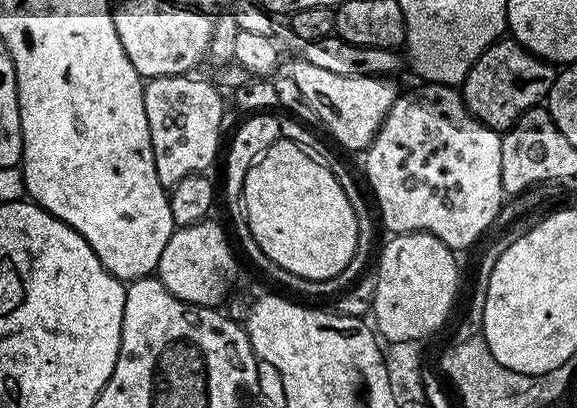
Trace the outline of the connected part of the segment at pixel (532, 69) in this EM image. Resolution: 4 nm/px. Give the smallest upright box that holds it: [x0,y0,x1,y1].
[462,36,557,132]

